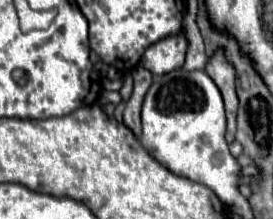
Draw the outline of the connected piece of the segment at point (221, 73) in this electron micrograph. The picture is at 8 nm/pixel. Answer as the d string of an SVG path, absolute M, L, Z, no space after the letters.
M216 52L204 70L214 80L214 84L218 86L218 90L224 98L226 120L228 120L226 140L232 142L234 134L236 134L236 110L238 110L238 98L236 98L236 90L234 90L234 78L236 78L234 68L226 62L226 58L222 58L222 52Z

